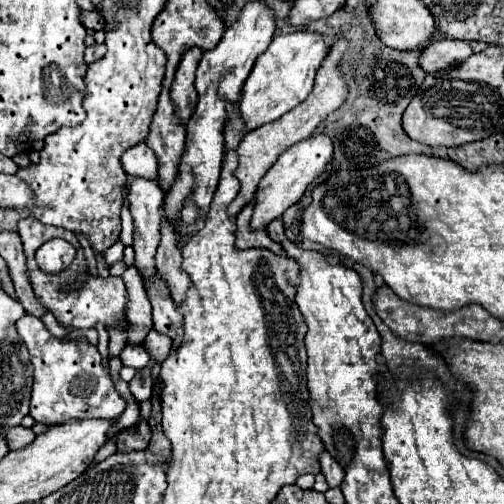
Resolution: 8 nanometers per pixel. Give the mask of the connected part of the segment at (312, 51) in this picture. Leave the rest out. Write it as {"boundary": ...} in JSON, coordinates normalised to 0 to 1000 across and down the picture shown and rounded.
{"boundary":[[[589,60],[546,67],[538,91],[510,115],[478,183],[482,190],[474,218],[482,226],[482,238],[494,242],[494,254],[514,254],[518,246],[542,242],[601,202],[621,179],[625,147],[637,135],[649,103],[653,91],[633,63]]]}

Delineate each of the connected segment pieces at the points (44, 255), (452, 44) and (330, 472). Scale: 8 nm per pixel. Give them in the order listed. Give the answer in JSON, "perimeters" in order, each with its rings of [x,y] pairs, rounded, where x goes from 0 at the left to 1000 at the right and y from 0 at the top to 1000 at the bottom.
{"perimeters":[[[[105,472],[89,480],[69,504],[73,524],[89,540],[121,540],[145,520],[145,512],[149,512],[149,492],[121,472]]],[[[867,79],[855,83],[839,103],[835,103],[835,135],[843,143],[867,143],[867,139],[883,139],[891,131],[911,127],[915,119],[923,123],[931,111],[938,107],[938,95],[931,83],[923,79]]],[[[649,897],[633,901],[633,921],[653,964],[673,964],[681,956],[681,929]]]]}

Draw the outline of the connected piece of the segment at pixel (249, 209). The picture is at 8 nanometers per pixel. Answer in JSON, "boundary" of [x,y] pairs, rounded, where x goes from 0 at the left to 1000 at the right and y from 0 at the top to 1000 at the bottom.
{"boundary":[[[498,397],[474,425],[470,425],[470,492],[530,492],[546,504],[562,504],[558,484],[542,480],[530,464],[530,456],[502,456],[498,452],[498,425],[502,425],[506,401]]]}

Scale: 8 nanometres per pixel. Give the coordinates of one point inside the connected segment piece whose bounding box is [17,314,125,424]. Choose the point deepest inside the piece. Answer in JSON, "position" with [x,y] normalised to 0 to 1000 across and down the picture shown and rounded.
{"position":[137,760]}

